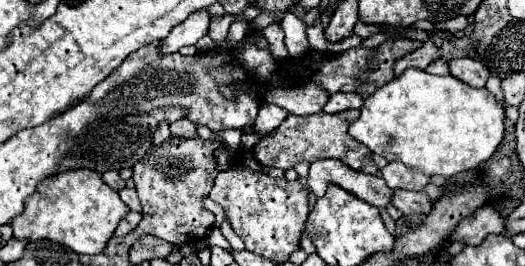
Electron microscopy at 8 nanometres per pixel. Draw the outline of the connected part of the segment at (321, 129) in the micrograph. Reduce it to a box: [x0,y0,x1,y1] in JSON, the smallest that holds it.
[255,110,377,174]

